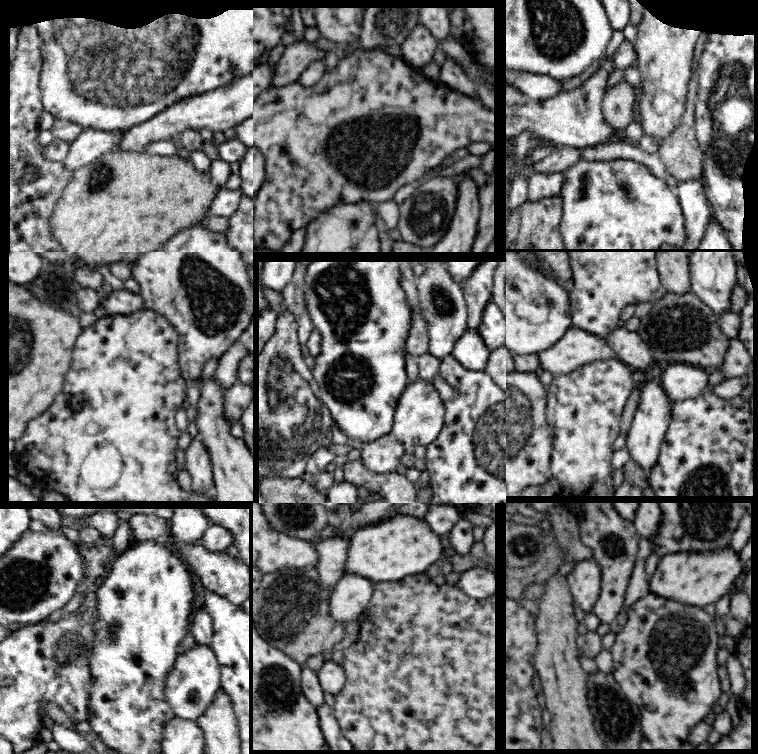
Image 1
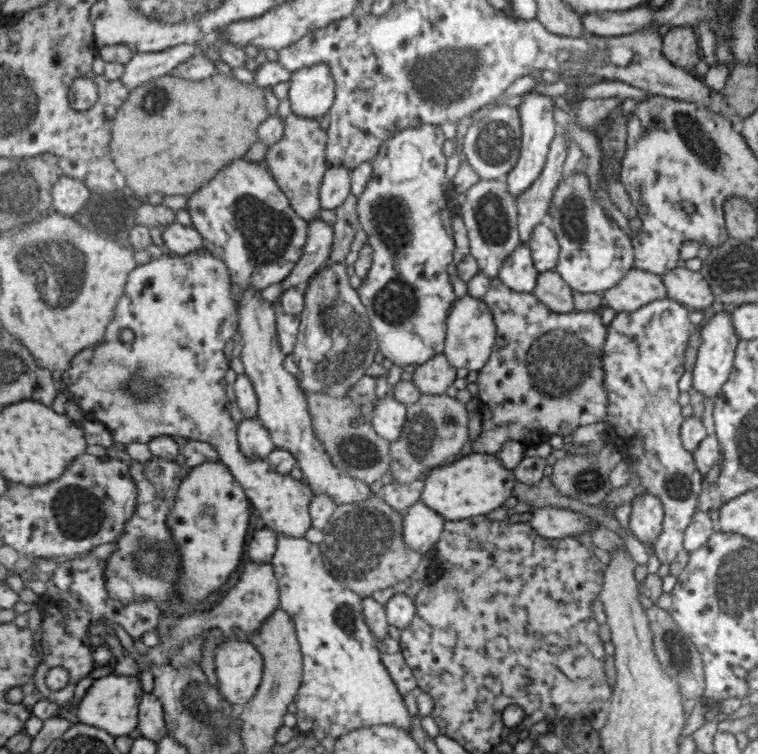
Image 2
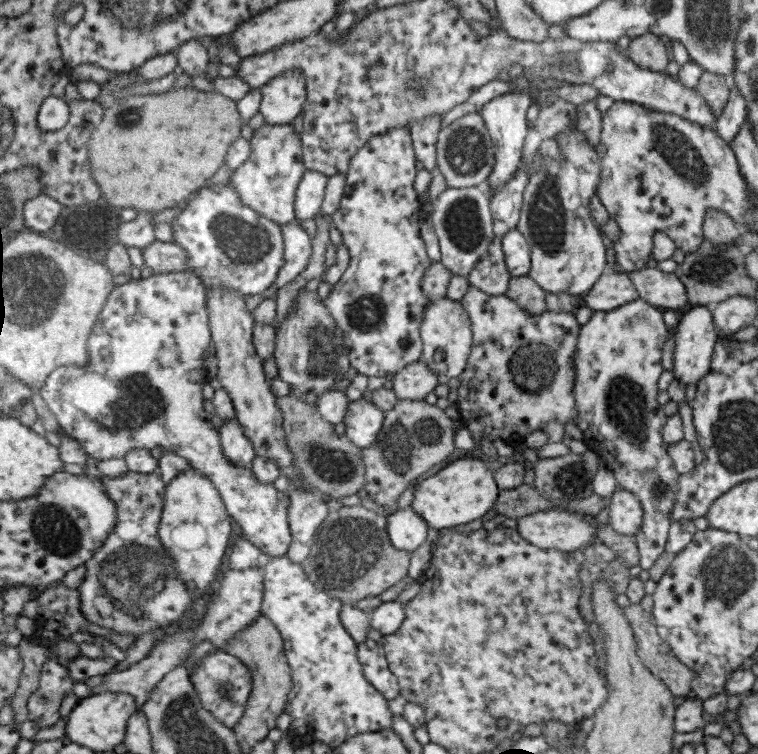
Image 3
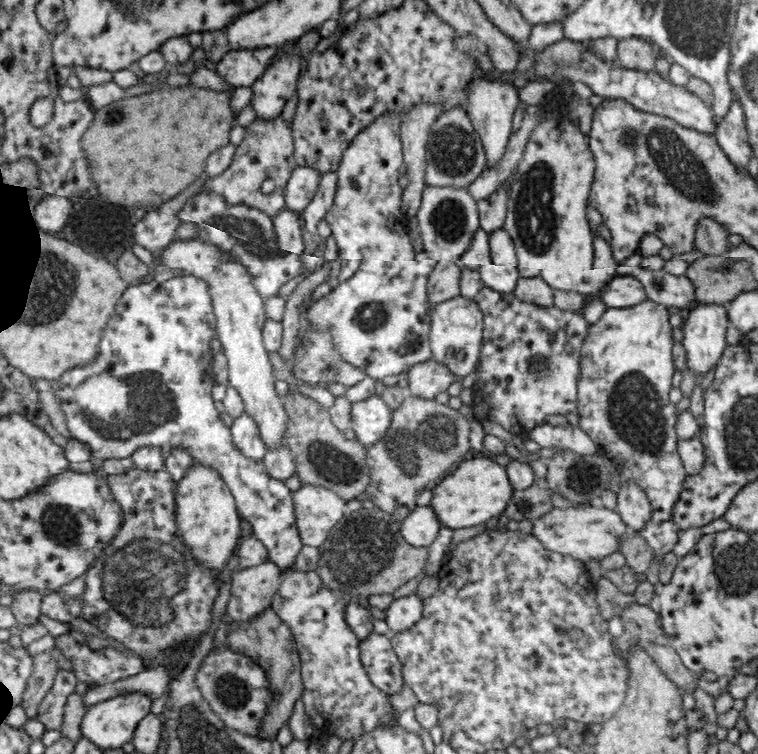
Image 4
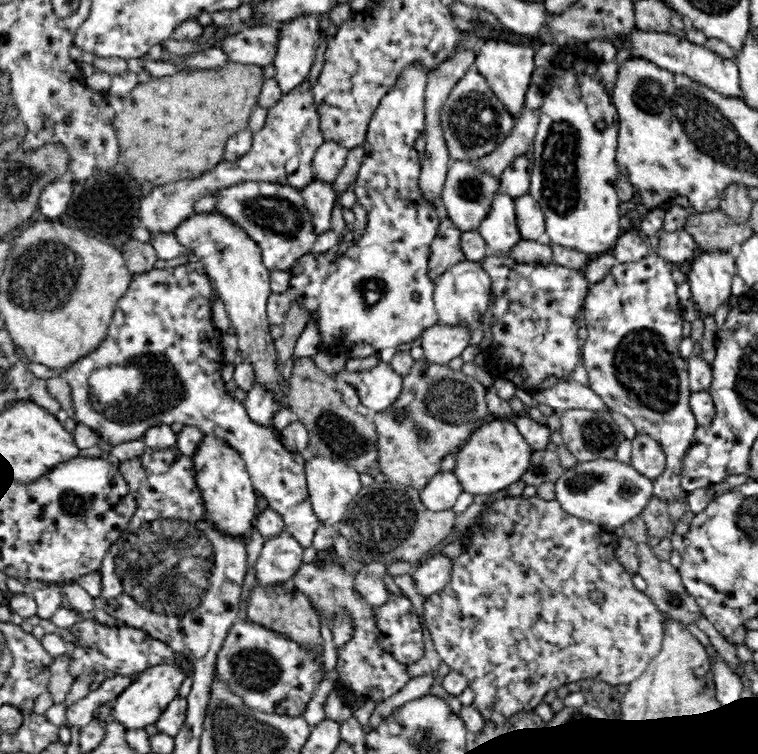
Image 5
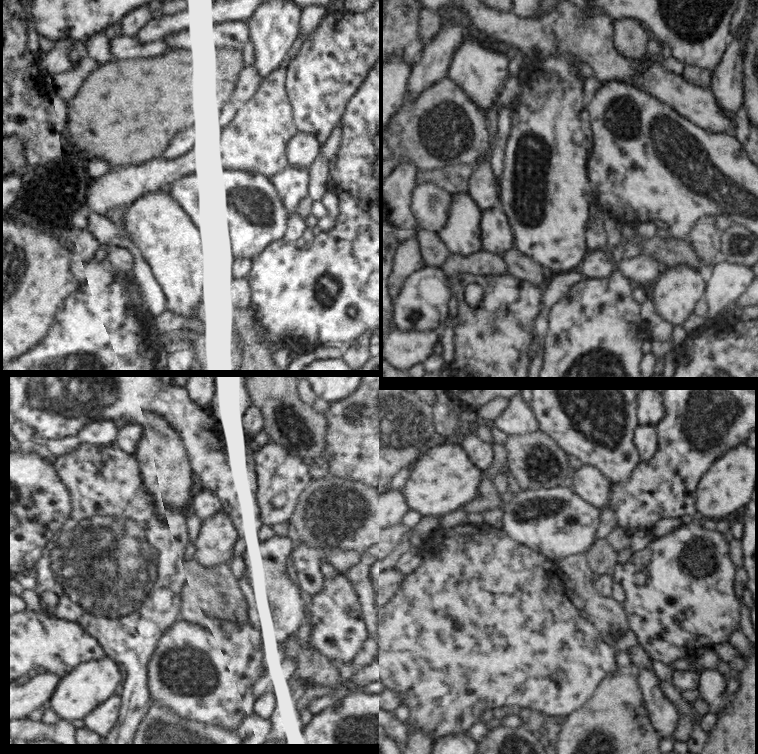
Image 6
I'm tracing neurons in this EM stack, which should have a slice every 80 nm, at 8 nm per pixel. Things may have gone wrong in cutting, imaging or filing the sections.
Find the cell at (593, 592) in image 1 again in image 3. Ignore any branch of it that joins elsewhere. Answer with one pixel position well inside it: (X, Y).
(624, 516)

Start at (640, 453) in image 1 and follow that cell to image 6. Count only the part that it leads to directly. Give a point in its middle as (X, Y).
(678, 289)

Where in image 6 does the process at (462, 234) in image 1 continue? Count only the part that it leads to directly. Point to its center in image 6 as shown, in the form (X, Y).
(480, 72)

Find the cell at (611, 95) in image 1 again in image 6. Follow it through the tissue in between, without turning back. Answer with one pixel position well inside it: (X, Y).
(628, 37)

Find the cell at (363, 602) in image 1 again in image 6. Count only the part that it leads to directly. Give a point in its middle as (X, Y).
(385, 511)

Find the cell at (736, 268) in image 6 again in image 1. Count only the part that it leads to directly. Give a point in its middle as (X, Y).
(681, 381)

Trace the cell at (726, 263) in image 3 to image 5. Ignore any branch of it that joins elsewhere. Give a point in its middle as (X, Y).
(712, 231)

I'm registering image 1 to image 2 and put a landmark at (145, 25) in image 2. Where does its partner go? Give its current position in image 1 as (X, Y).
(95, 101)

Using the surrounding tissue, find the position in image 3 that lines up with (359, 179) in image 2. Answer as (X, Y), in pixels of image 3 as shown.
(332, 191)

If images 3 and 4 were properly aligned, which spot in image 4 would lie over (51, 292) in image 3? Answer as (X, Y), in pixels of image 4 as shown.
(63, 293)

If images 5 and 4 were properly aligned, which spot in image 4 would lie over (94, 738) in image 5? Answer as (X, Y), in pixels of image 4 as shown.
(64, 751)

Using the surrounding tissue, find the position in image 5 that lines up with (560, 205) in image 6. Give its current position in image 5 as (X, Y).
(591, 187)

